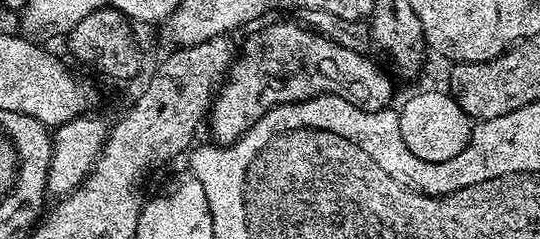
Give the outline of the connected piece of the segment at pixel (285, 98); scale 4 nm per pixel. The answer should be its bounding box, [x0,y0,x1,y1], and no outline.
[208,21,391,144]

